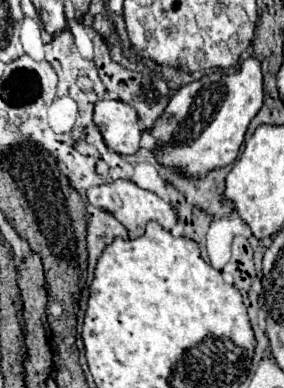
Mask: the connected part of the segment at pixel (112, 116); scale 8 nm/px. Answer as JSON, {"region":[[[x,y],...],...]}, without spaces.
{"region":[[[100,100],[94,108],[94,122],[104,142],[118,154],[136,154],[142,128],[136,110],[122,100]]]}

